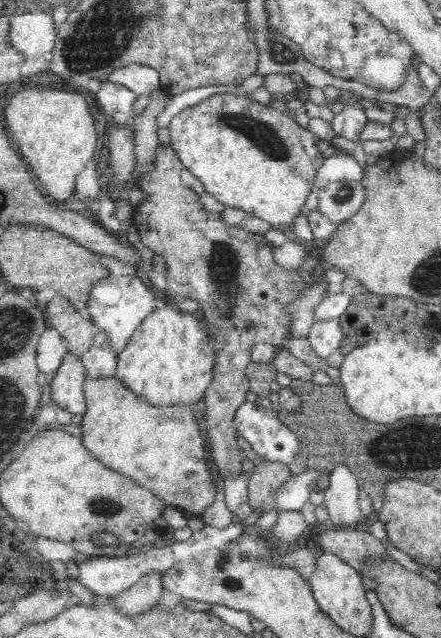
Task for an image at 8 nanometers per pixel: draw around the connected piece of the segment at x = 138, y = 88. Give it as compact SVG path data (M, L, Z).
M134 62L113 70L109 74L108 80L126 86L137 96L161 89L161 79L157 69Z

